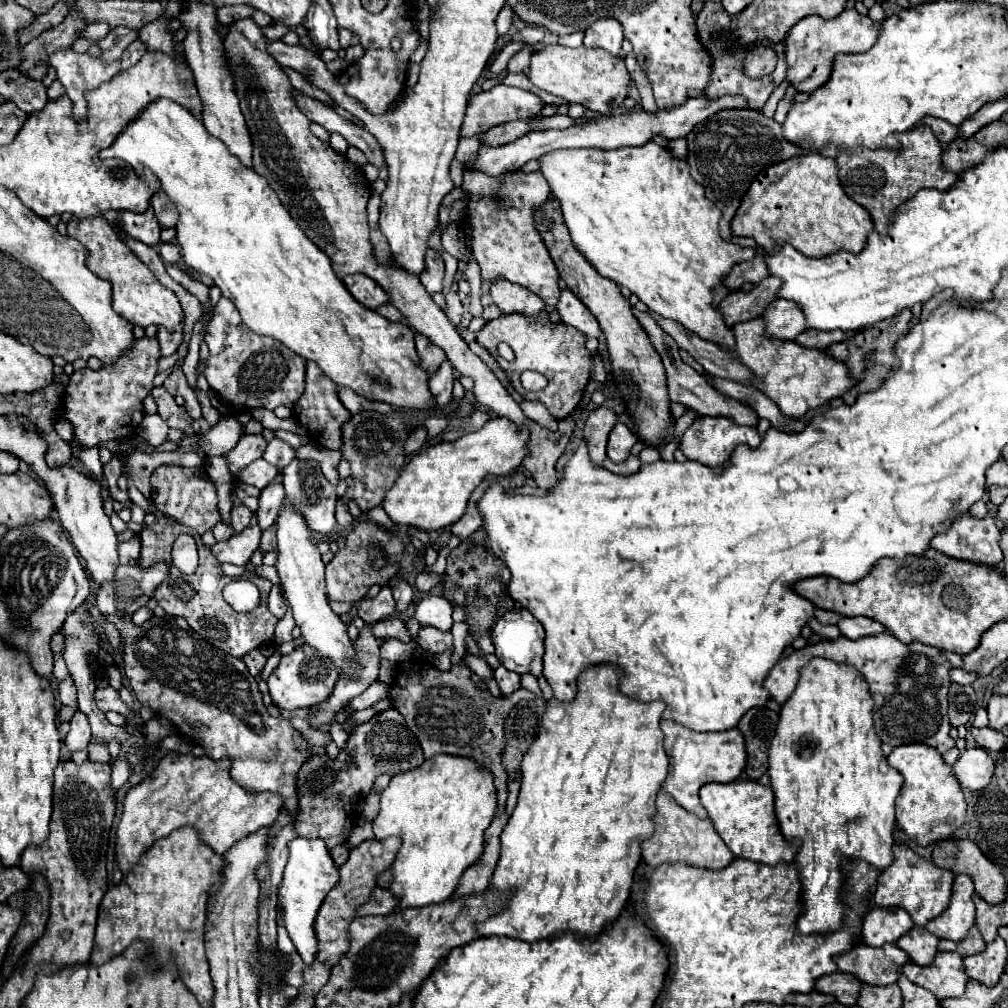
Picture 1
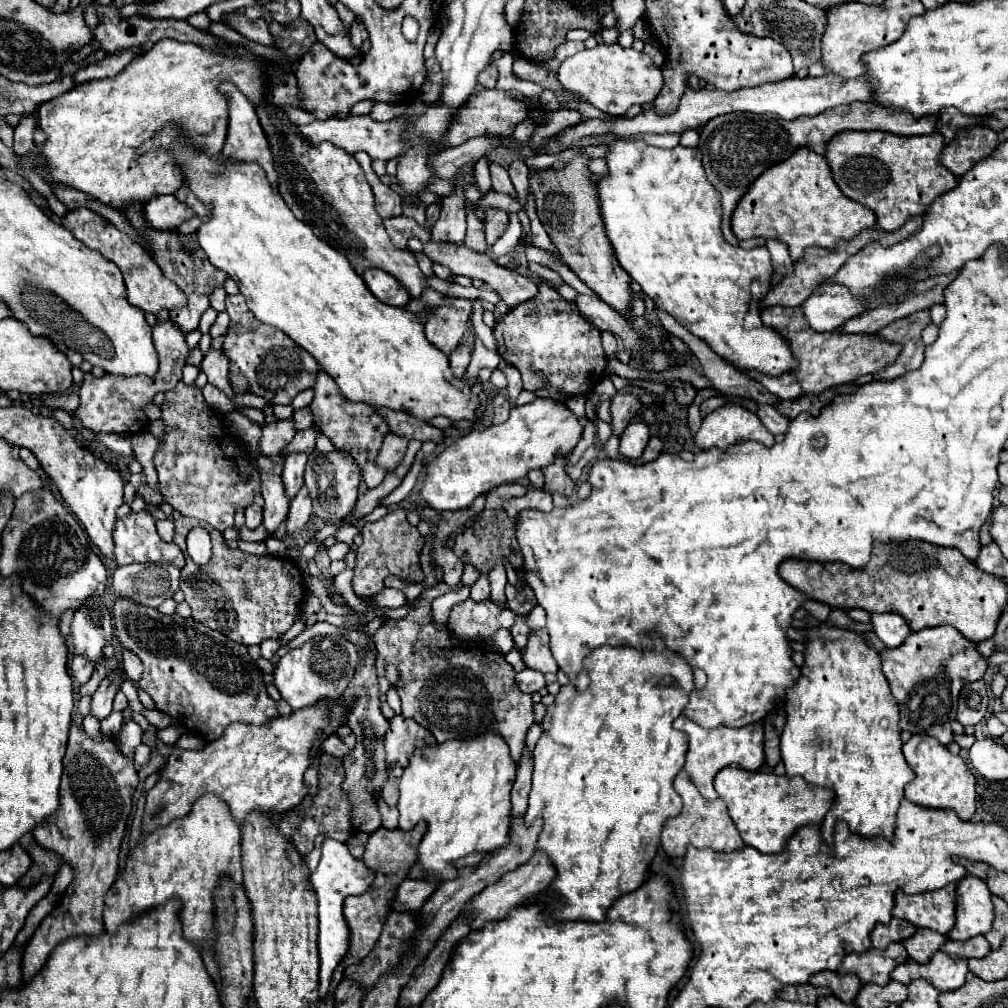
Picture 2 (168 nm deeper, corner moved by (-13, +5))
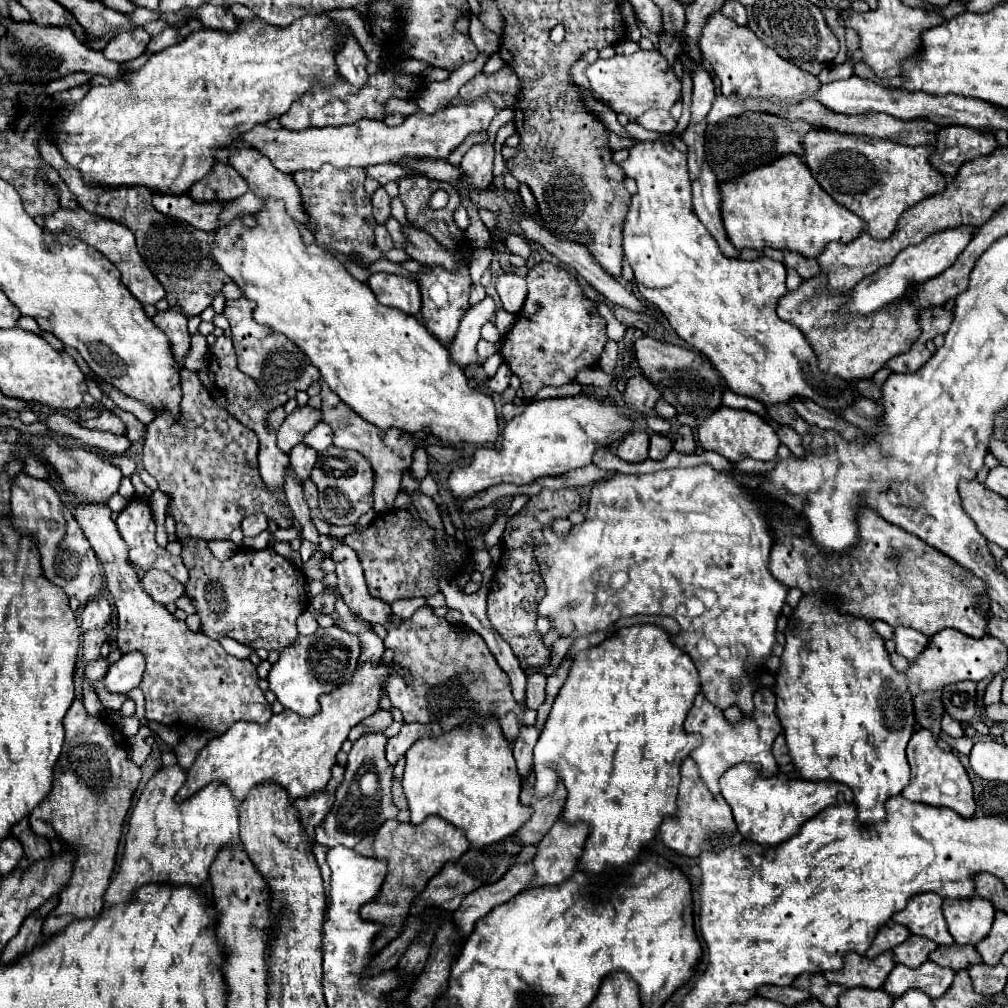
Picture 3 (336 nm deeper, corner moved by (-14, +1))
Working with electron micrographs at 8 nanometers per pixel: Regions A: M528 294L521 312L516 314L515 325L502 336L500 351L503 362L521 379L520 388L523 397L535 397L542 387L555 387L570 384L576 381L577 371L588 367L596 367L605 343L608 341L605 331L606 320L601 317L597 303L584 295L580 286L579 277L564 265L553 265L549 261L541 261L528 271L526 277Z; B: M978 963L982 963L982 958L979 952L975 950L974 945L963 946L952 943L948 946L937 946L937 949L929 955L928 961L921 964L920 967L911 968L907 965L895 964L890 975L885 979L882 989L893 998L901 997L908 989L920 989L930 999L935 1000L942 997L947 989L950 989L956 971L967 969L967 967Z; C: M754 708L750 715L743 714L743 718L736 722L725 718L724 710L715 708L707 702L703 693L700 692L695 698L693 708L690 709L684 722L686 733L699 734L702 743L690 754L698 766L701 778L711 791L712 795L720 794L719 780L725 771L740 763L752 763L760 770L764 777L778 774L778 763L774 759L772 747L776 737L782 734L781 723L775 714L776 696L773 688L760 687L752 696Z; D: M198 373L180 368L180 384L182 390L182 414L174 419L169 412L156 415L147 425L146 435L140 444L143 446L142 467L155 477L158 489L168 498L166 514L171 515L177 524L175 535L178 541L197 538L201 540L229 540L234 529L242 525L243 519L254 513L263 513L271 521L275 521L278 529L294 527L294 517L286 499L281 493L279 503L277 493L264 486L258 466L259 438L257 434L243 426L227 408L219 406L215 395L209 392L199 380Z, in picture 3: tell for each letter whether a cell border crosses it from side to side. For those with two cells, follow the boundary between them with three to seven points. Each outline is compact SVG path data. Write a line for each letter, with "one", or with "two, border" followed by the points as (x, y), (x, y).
A: one
B: two, border (928, 960), (932, 960), (942, 966), (947, 966), (955, 972)
C: one
D: one

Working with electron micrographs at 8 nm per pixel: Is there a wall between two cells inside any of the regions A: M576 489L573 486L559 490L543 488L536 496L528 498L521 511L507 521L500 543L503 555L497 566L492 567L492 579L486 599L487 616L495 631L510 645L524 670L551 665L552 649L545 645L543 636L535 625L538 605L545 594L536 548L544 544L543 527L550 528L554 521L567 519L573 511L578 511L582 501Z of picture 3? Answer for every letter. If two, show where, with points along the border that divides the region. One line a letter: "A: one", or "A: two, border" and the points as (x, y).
A: one

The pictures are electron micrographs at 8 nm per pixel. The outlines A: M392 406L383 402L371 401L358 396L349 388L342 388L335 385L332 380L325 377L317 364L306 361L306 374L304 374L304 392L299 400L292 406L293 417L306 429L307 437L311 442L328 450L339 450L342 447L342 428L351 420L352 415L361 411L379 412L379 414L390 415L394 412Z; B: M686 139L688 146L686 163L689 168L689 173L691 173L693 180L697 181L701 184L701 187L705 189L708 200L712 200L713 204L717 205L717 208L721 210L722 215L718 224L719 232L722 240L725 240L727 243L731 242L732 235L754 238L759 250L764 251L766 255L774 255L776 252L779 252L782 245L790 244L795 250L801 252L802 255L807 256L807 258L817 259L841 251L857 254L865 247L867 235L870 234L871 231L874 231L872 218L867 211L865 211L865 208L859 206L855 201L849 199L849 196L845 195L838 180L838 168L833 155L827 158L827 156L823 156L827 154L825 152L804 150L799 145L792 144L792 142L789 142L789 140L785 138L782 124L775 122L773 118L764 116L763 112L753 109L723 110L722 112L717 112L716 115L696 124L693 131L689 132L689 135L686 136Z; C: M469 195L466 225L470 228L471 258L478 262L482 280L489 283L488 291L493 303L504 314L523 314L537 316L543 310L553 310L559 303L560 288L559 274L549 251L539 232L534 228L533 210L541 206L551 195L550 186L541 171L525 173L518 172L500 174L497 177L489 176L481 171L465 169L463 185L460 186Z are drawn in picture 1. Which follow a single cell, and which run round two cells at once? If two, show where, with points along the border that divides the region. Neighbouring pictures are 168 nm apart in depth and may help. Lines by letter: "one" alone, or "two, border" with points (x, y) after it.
A: two, border (338, 387), (338, 399), (351, 415)
B: two, border (805, 151), (779, 163), (773, 163), (763, 169), (750, 182), (730, 221), (732, 234)
C: two, border (488, 282), (493, 279), (503, 278), (518, 283), (535, 293), (547, 309)

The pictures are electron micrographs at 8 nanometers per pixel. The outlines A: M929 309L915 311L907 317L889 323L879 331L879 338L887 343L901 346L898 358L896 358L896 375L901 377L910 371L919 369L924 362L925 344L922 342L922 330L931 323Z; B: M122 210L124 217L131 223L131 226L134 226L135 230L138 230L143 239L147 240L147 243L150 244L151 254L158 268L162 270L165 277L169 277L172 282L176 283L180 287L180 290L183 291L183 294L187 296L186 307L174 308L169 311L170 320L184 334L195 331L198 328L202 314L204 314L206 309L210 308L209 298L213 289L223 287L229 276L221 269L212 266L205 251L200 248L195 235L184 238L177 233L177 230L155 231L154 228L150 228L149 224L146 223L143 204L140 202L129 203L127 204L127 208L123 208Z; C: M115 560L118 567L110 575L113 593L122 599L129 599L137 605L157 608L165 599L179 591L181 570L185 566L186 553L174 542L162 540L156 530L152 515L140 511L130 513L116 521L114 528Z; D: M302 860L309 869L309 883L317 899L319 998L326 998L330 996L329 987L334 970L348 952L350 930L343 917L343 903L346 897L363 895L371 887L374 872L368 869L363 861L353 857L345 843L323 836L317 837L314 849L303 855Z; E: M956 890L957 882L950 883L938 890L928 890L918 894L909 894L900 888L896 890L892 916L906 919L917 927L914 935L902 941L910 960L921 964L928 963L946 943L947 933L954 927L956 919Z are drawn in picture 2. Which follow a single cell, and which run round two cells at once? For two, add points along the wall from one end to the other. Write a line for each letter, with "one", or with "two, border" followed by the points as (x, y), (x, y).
A: one
B: one
C: two, border (118, 566), (132, 562), (156, 562), (169, 563), (181, 569)
D: two, border (325, 838), (320, 844), (318, 862), (314, 869), (309, 872)
E: two, border (917, 928), (931, 928), (946, 936)

